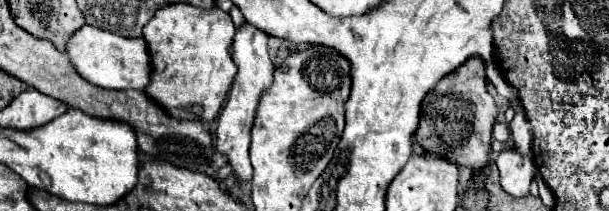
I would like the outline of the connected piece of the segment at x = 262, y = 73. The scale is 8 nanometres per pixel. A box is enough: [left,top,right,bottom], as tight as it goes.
[216,23,274,181]

